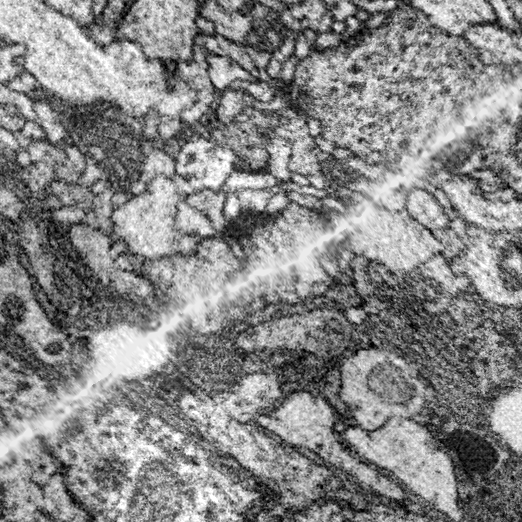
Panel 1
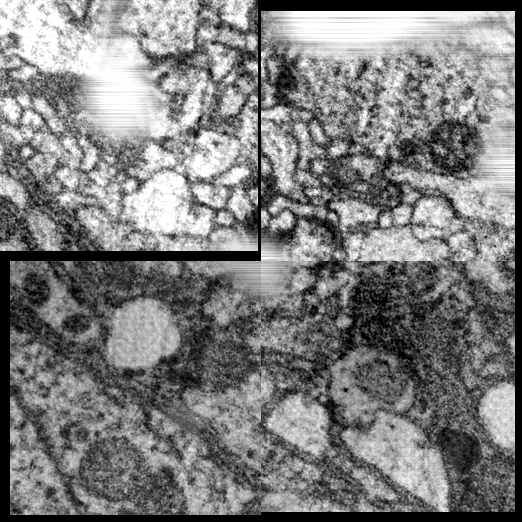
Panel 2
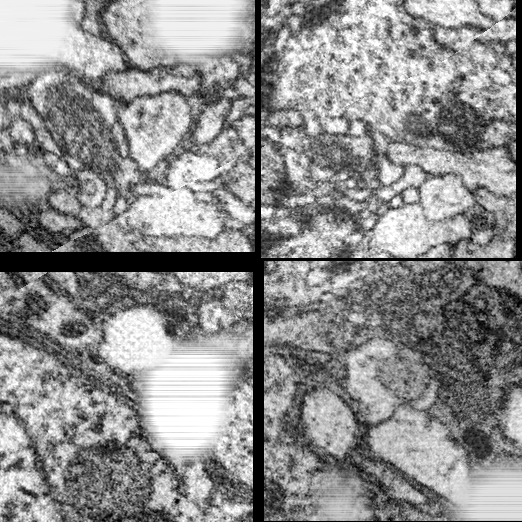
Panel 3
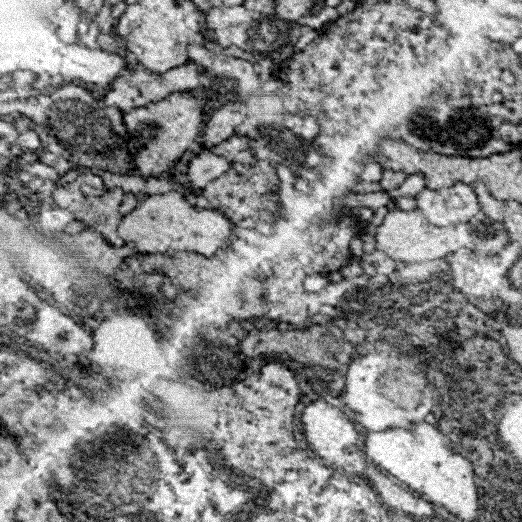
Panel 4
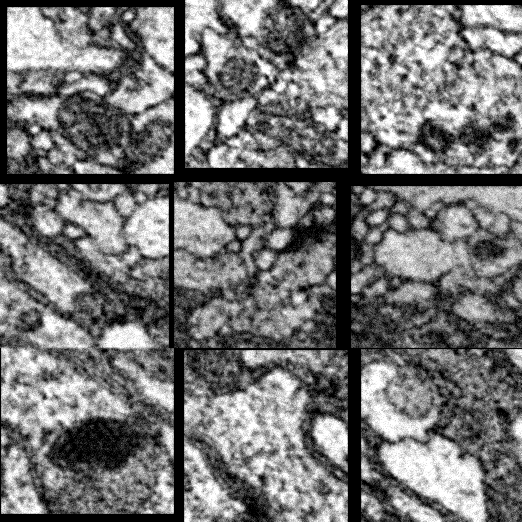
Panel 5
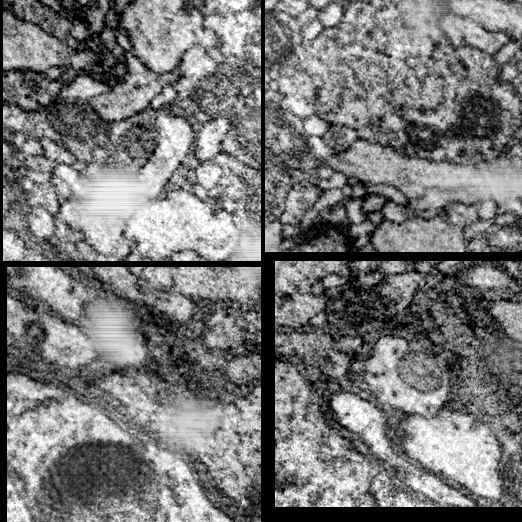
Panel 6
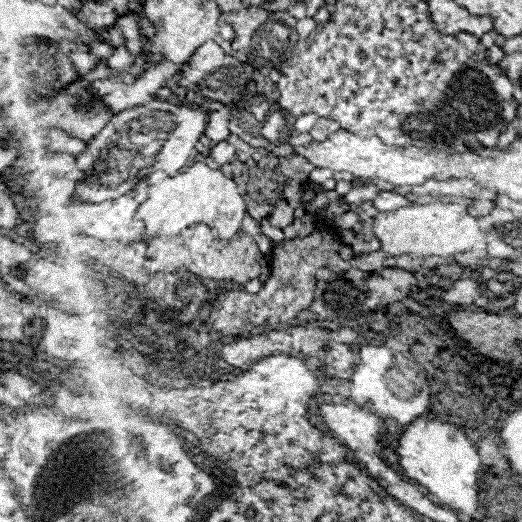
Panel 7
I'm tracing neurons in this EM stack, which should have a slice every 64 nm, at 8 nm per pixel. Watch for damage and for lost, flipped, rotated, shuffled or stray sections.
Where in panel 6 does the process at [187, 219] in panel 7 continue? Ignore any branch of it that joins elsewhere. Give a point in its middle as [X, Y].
[180, 222]

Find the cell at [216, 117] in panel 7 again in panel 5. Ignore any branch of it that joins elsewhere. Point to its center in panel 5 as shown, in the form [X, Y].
[231, 118]

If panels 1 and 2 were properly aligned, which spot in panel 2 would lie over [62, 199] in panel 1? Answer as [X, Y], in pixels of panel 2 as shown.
[67, 183]

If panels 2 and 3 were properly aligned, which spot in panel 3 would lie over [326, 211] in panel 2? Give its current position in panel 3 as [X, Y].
[341, 197]

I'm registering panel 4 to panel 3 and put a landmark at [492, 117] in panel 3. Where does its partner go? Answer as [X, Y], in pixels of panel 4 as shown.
[501, 120]

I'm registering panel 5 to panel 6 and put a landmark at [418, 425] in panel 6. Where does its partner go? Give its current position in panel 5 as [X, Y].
[409, 451]

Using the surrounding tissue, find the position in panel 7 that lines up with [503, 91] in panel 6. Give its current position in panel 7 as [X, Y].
[495, 74]

